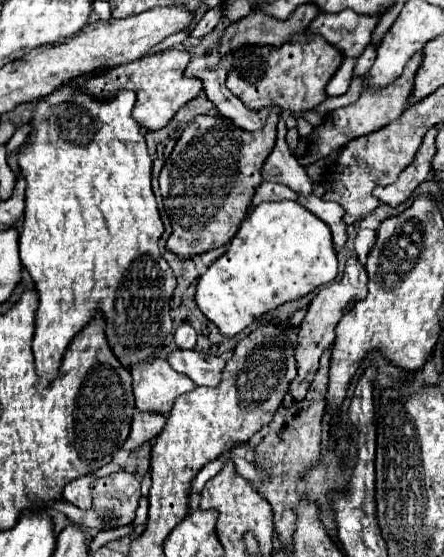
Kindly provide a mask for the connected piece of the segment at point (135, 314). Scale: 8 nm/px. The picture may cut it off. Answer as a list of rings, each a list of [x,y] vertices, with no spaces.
[[[78,79],[62,83],[50,95],[32,101],[32,131],[28,143],[18,151],[18,165],[26,179],[26,211],[18,245],[22,265],[28,269],[40,293],[32,339],[40,383],[50,383],[54,379],[72,337],[96,311],[106,315],[108,343],[124,367],[154,355],[172,333],[170,297],[176,279],[158,247],[164,225],[150,187],[152,159],[146,139],[142,127],[132,119],[136,93],[122,89],[114,97],[96,99],[80,91],[76,81]]]

